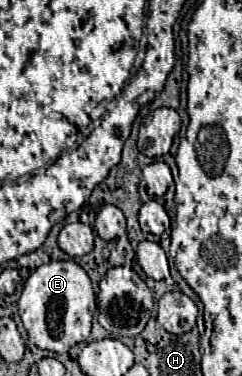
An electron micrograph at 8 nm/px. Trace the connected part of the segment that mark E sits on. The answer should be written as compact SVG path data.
M55 260L39 266L23 284L19 298L19 316L35 346L63 354L73 344L83 342L91 332L91 320L97 312L95 292L87 272L73 260Z

